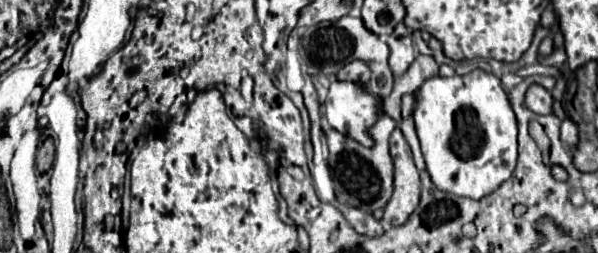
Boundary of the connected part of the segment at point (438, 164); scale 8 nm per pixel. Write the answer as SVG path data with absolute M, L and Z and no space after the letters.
M474 69L468 75L430 77L414 93L414 125L432 183L445 193L482 199L512 177L518 157L518 123L496 75Z

